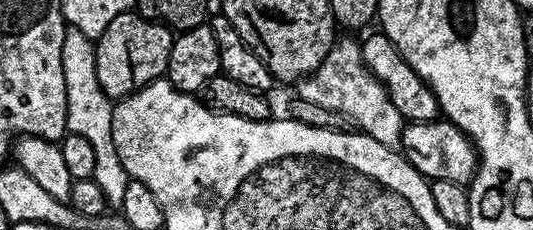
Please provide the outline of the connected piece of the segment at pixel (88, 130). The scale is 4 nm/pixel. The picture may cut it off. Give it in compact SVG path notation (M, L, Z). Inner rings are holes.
M68 29L61 60L67 89L67 129L89 140L97 158L94 180L101 184L101 192L105 192L108 207L122 207L129 179L121 164L121 156L117 156L117 148L113 144L113 100L101 88L101 80L97 80L95 42L85 36L85 32Z

